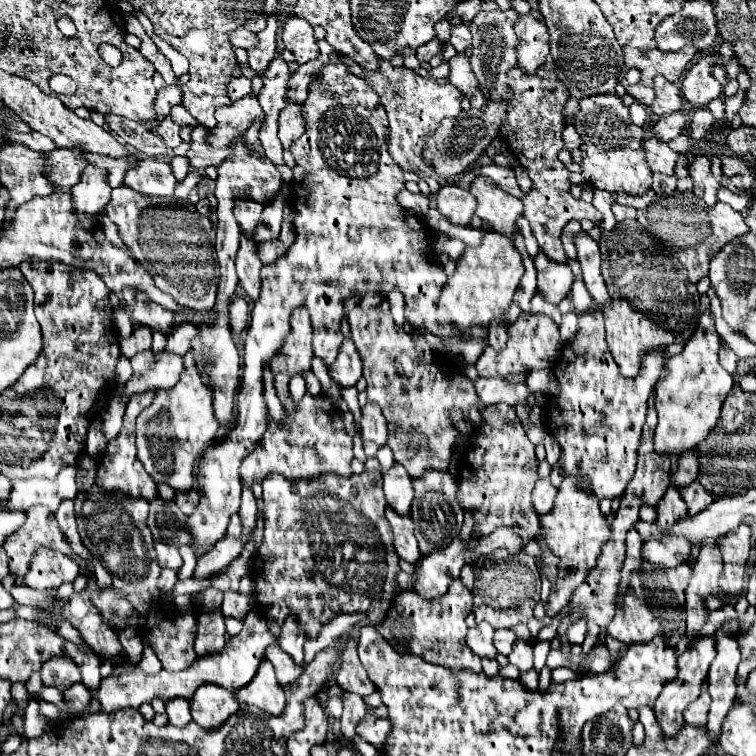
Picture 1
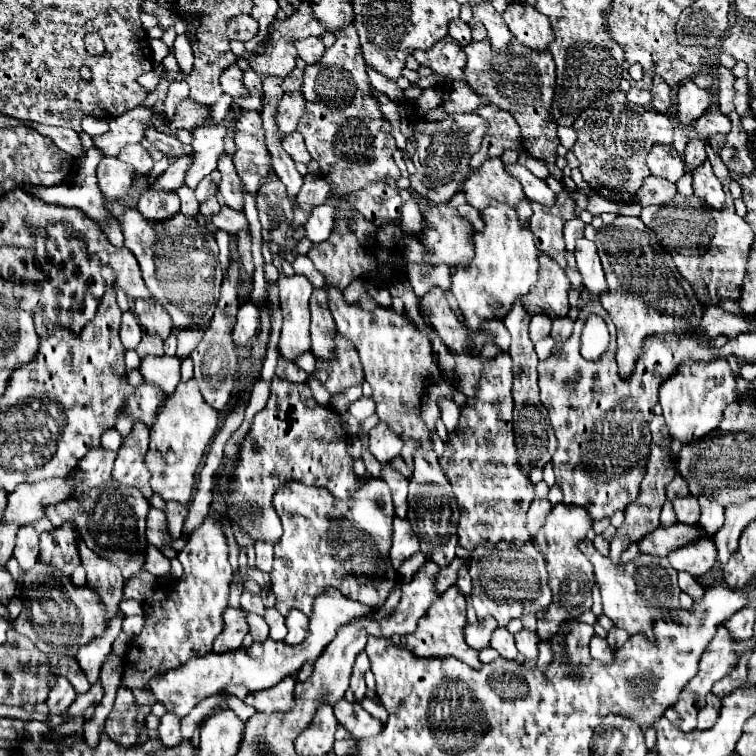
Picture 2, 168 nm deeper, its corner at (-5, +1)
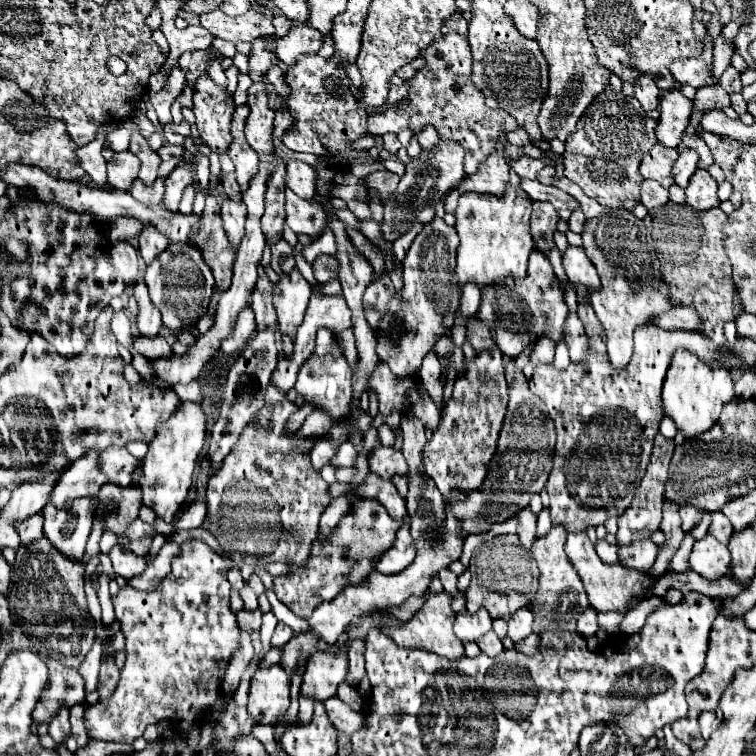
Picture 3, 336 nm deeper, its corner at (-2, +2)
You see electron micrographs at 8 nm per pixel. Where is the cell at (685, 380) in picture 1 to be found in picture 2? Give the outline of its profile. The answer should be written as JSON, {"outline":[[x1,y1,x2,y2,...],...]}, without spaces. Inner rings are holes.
{"outline":[[725,359,703,363,703,361,683,361,673,377,663,381,659,389,659,405,663,409,663,417,667,421,669,433,673,439,681,443,693,443,721,423,723,409,737,399,737,383,735,375]]}

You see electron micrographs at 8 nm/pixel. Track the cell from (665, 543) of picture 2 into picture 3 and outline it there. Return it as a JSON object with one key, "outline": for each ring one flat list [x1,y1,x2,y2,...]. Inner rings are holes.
{"outline":[[640,540,638,544,622,546,618,556,620,556,622,566,634,568,638,572,648,572,656,562,658,552,660,552,658,544,654,544,652,540]]}

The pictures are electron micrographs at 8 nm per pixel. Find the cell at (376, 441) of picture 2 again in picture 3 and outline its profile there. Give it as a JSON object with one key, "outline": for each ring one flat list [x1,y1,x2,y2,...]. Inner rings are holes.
{"outline":[[378,446,370,452,368,458,370,458,370,470,386,480,390,480,394,474,408,472,402,450,396,450,394,446]]}

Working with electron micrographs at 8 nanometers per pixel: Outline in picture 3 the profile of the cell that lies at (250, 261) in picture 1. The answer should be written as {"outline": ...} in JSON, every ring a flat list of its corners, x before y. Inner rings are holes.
{"outline":[[226,198,222,204,222,220,228,240,236,250,244,238,244,218,246,218,246,206,242,202,234,202]]}

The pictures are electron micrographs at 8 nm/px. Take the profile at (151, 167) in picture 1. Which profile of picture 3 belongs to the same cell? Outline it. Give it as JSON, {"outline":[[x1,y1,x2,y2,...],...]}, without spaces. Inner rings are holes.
{"outline":[[144,224,138,236,138,252,142,254,146,264,150,264,150,260,154,260,154,256,158,256,168,246,168,242,170,238,164,232,160,232,152,224]]}

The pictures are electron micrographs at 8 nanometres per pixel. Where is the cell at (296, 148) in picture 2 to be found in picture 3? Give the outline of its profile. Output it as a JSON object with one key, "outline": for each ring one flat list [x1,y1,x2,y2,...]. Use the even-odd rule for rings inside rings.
{"outline":[[288,162,286,186,290,186,298,196,312,200,316,190,316,172,304,162]]}

